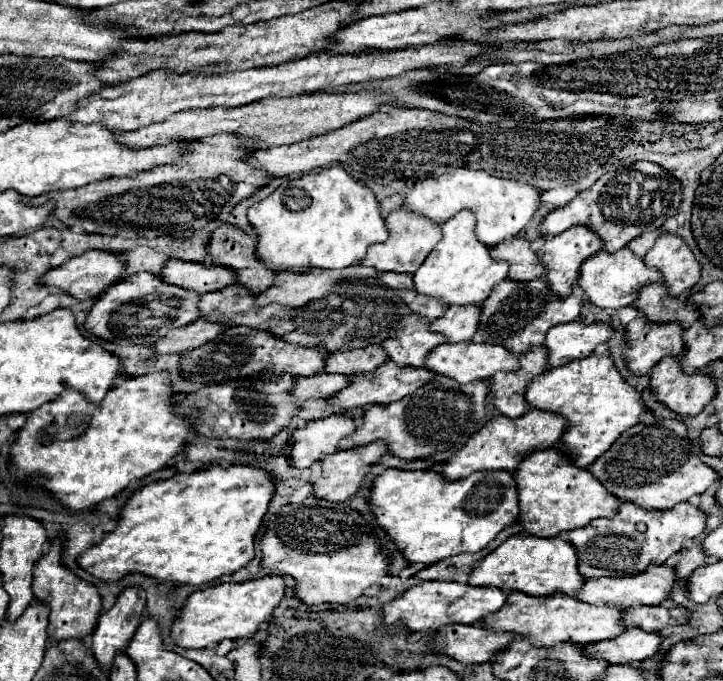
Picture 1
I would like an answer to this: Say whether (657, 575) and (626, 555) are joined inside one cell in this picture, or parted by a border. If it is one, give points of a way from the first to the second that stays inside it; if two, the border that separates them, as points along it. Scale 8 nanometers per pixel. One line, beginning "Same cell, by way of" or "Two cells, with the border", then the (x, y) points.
Two cells, with the border (585, 581), (603, 577), (632, 577), (640, 575), (642, 572), (645, 572), (650, 564), (654, 563), (659, 565), (665, 565)

